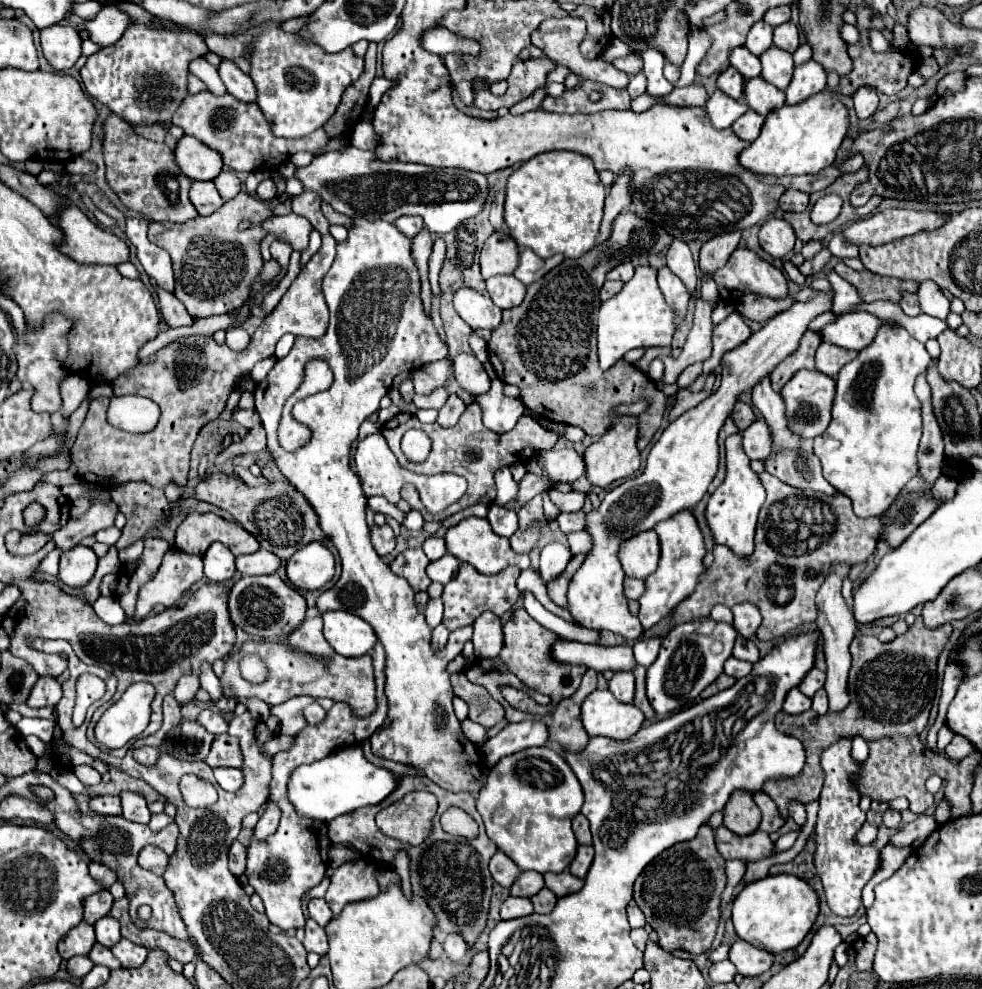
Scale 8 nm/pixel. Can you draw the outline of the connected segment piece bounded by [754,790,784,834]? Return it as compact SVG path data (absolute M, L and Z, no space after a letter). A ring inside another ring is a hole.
M758 790L758 792L754 792L754 802L756 802L756 806L760 808L760 812L762 812L762 822L760 822L760 830L764 830L764 832L776 832L782 824L784 824L784 820L780 818L780 814L778 814L778 808L776 808L776 804L770 800L770 796L766 794L766 792L762 792L762 790Z

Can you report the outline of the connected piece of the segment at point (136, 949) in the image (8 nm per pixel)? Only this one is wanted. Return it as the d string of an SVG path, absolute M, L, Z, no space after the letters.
M122 938L116 946L112 946L112 954L122 962L122 968L138 968L146 960L148 950Z

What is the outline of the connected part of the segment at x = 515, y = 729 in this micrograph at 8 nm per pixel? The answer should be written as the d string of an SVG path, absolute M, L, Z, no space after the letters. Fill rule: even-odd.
M518 722L508 724L500 734L490 738L482 746L482 758L486 766L494 766L500 758L520 752L530 746L544 746L548 740L548 730L542 722Z

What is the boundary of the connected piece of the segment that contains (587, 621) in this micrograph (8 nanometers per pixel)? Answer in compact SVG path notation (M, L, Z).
M820 292L808 302L792 304L790 310L774 316L762 330L754 332L742 346L726 352L722 356L720 390L710 394L702 404L688 410L672 424L668 424L658 442L652 446L644 472L636 478L626 480L618 488L606 492L604 500L600 502L600 508L590 510L586 514L584 530L592 538L592 550L586 554L582 566L572 576L568 586L568 610L580 626L594 630L610 630L614 634L624 636L626 640L638 640L638 636L642 636L644 630L638 624L638 618L634 618L628 612L628 598L624 594L626 574L618 560L620 546L638 532L652 530L658 522L672 518L676 512L694 508L704 498L712 478L718 472L720 462L718 432L724 420L732 414L738 396L754 388L788 354L792 354L798 348L798 340L806 332L808 324L809 330L819 332L826 324L836 319L836 313L828 312L830 308L832 294Z

